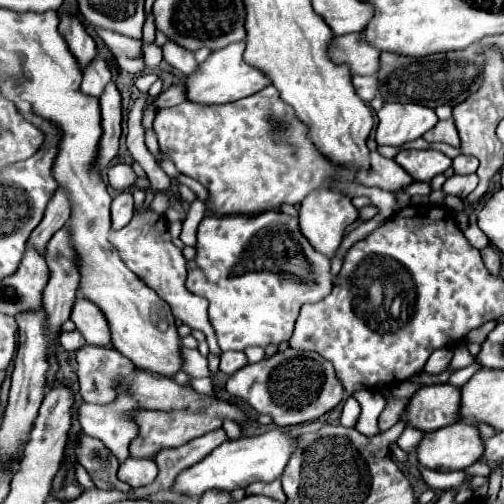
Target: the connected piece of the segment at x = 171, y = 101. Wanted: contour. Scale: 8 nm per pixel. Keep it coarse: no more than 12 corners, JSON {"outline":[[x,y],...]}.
{"outline":[[186,84],[162,92],[156,108],[176,106],[186,100]]}

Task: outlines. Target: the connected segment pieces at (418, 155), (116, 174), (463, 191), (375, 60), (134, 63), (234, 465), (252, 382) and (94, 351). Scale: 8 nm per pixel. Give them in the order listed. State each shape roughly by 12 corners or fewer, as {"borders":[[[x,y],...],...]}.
{"borders":[[[432,148],[400,150],[394,160],[414,178],[430,182],[452,160]],[[124,164],[108,170],[108,182],[112,188],[124,190],[136,182],[132,166]],[[454,174],[442,186],[446,194],[466,198],[478,186],[478,176]],[[362,34],[338,36],[330,48],[336,64],[370,76],[380,50]],[[96,28],[118,66],[144,70],[142,44],[136,38]],[[274,428],[226,440],[178,474],[200,496],[282,476],[298,438]],[[280,350],[228,378],[230,396],[276,426],[344,398],[318,352]],[[114,348],[76,354],[80,396],[108,404],[136,366]]]}

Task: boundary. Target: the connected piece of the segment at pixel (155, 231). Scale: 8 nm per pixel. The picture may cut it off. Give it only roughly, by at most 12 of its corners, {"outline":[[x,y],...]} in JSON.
{"outline":[[138,212],[110,232],[122,262],[174,318],[206,334],[208,300],[186,290],[186,258],[166,218]]}

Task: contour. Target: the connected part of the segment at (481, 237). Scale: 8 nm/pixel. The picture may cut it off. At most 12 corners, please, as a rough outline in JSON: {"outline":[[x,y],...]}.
{"outline":[[470,224],[463,233],[470,244],[481,251],[488,245],[488,238]]}

